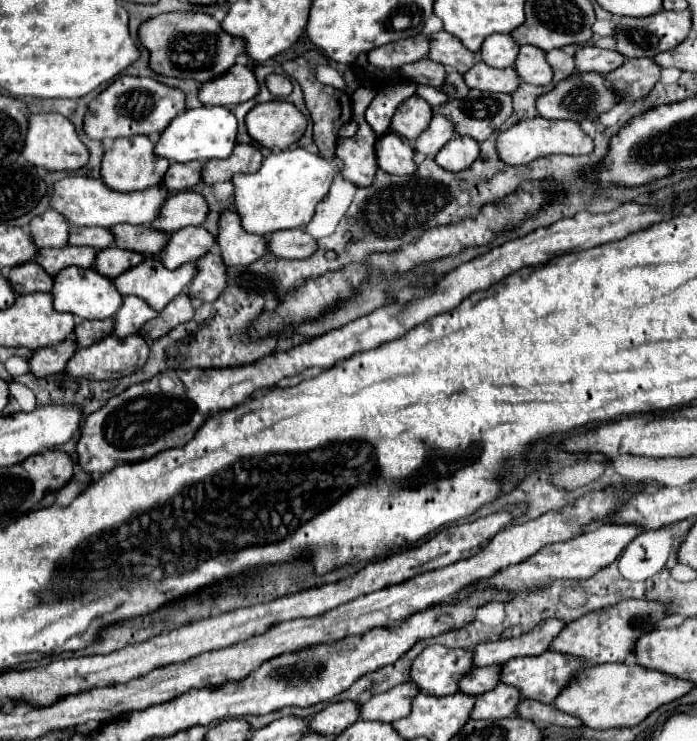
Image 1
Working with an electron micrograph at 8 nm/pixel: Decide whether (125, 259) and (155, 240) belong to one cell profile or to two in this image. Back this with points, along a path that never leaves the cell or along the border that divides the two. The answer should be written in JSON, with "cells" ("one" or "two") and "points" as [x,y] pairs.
{"cells":"two","points":[[115,246],[125,248],[126,250],[138,251],[140,252],[140,254],[146,256]]}

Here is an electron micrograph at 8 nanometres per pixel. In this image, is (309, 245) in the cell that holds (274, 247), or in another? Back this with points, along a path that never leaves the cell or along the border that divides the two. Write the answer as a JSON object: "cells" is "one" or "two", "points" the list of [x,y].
{"cells":"one","points":[[307,249]]}

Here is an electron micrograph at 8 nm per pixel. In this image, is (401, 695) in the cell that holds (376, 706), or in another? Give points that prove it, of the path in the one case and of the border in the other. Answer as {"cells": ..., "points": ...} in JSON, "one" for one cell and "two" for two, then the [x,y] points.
{"cells":"one","points":[[388,699]]}

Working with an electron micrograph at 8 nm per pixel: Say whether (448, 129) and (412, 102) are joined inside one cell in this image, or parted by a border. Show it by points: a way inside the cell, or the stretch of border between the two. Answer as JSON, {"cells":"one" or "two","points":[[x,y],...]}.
{"cells":"two","points":[[412,144],[421,136],[421,133],[425,131],[427,127],[429,127],[434,113]]}

